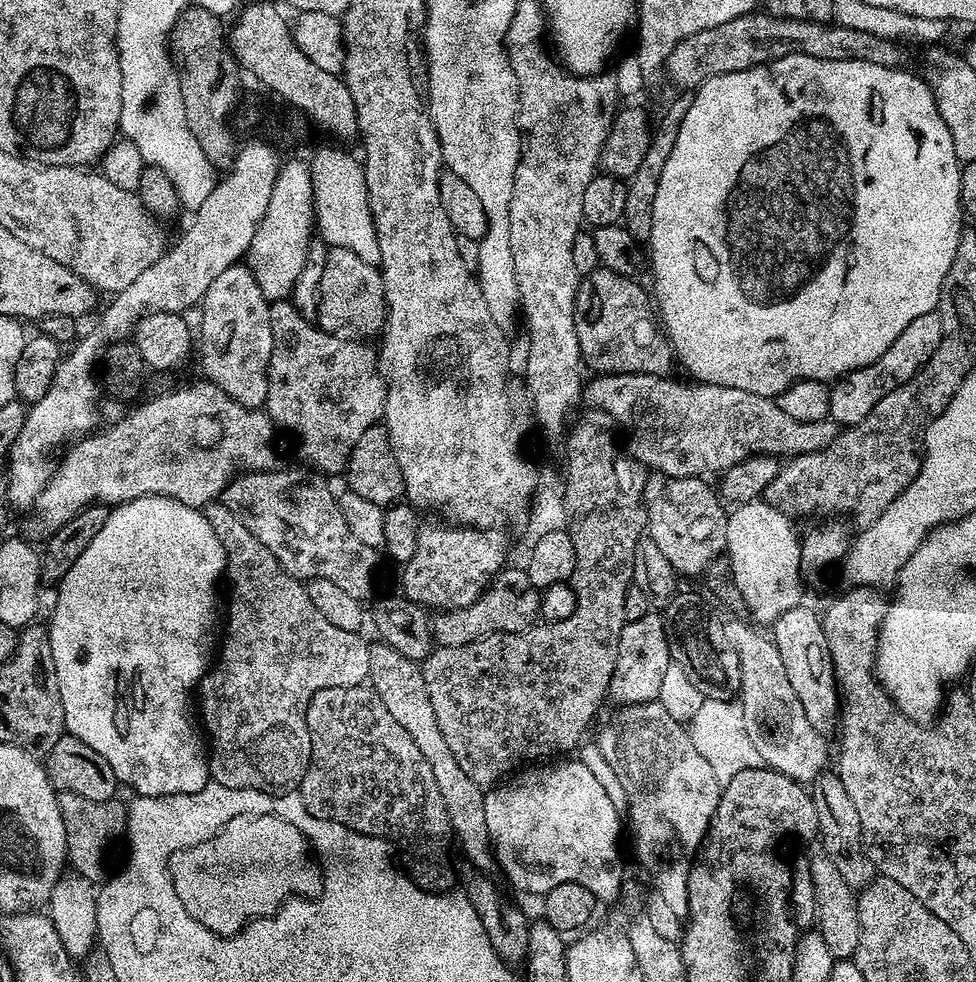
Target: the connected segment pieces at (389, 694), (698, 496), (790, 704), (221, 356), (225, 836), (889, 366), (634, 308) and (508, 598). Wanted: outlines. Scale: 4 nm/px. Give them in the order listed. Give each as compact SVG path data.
M376 642L369 647L370 670L368 680L370 687L382 698L386 710L398 718L400 725L406 729L406 734L414 738L418 750L422 750L422 758L426 758L430 771L434 774L434 782L438 782L438 794L442 794L442 802L446 806L448 821L452 827L455 841L468 855L467 863L471 867L485 873L491 873L498 864L494 855L492 835L486 826L486 810L484 809L485 789L474 782L462 771L462 766L454 759L446 737L438 726L438 717L434 714L434 706L430 703L430 694L426 694L424 669L417 661L406 658L389 644Z
M653 471L644 482L644 508L648 511L646 534L654 540L658 549L662 550L670 566L677 573L685 572L688 576L696 576L700 571L701 575L712 564L716 554L704 543L711 536L718 535L719 532L721 535L726 528L726 508L721 497L714 491L713 485L711 488L710 485L703 484L700 480L703 479L696 476L665 476L662 472Z
M709 595L709 600L706 600L709 609L714 613L715 619L718 620L719 625L722 626L722 634L725 635L726 640L730 642L731 645L735 646L736 653L739 656L739 676L740 676L740 686L738 689L738 701L742 708L742 716L744 718L744 725L746 727L746 733L750 735L753 744L758 749L758 754L761 758L761 761L769 768L773 768L778 772L782 772L787 774L787 776L791 777L794 780L799 780L800 783L808 784L819 776L820 772L822 772L827 767L828 760L828 742L827 740L820 736L819 732L816 730L813 722L811 721L811 715L806 712L805 707L802 706L802 702L798 701L798 696L794 692L794 686L790 683L790 678L787 677L786 666L782 663L782 656L778 654L778 650L774 643L772 643L769 637L758 636L744 621L740 620L738 617L734 616L728 609L723 608L721 600L717 595Z
M247 263L232 264L206 290L204 313L198 328L198 356L204 359L204 372L230 398L242 406L261 409L268 399L268 363L274 346L270 326L270 300L264 296Z
M229 815L226 826L206 842L172 853L168 873L182 906L219 936L233 936L252 920L274 915L293 894L315 898L324 889L324 874L308 839L283 816Z
M939 311L922 314L922 318L914 318L898 338L894 338L894 343L882 358L870 362L870 366L862 366L858 370L848 372L845 376L839 377L831 385L829 417L841 426L851 426L862 422L890 390L894 390L898 385L906 383L917 370L927 362L938 350L942 342L944 331L942 330L942 318Z
M599 267L595 272L583 277L576 290L576 329L580 343L580 355L592 363L593 373L611 374L614 372L641 372L655 376L667 376L673 370L674 349L667 332L664 331L654 307L653 297L632 276L611 272L609 268Z
M501 567L492 577L484 593L464 608L440 610L431 617L432 639L437 645L465 644L478 636L488 636L491 632L522 632L533 627L540 616L538 589L530 582L523 567Z

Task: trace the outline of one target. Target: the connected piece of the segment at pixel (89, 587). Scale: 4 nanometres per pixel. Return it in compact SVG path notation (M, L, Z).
M143 496L125 504L115 505L109 511L106 522L98 534L78 554L78 562L59 581L60 593L56 596L56 609L52 612L52 624L47 625L50 650L54 654L54 666L58 674L58 690L62 694L64 727L71 735L82 738L86 746L98 750L114 770L121 785L129 784L133 793L142 796L173 796L174 794L194 794L210 783L208 770L209 753L206 751L206 740L198 727L198 716L194 711L194 693L204 679L214 660L218 648L218 633L222 628L222 612L216 609L216 583L226 572L226 561L222 542L218 534L204 517L203 511L191 508L170 496Z

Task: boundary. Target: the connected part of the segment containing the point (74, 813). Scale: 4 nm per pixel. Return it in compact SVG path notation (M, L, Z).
M64 790L58 795L58 806L62 814L62 826L66 830L66 853L71 867L81 872L91 884L100 886L109 879L107 864L111 862L116 847L121 847L128 831L128 809L120 798L94 802L82 798L82 794Z

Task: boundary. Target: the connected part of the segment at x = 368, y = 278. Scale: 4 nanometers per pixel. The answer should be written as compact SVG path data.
M332 246L327 251L325 269L320 276L317 325L325 332L337 334L350 328L362 334L381 333L387 320L383 273L377 265L364 261L348 248Z

